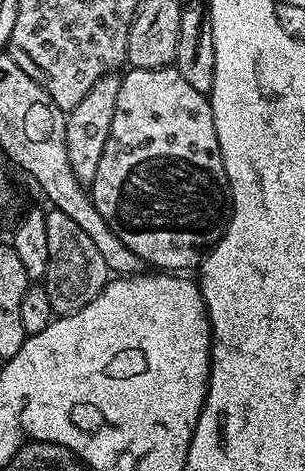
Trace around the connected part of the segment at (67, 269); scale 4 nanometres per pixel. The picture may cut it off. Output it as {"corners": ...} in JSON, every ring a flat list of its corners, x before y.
{"corners":[[46,212,48,226,48,270,44,277,44,286,48,290,48,302,52,302,52,310,58,316,67,316,92,302,106,285,108,273,104,266,104,258,100,258,100,250,96,250,96,242,68,218,68,214]]}

